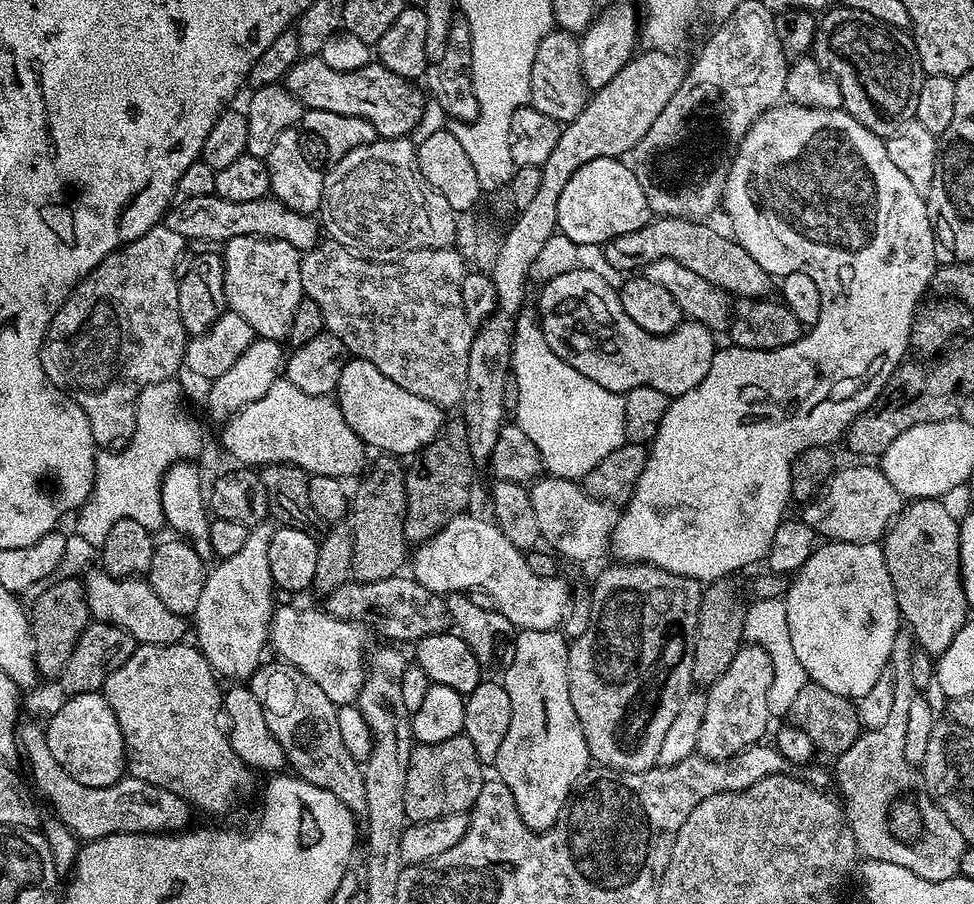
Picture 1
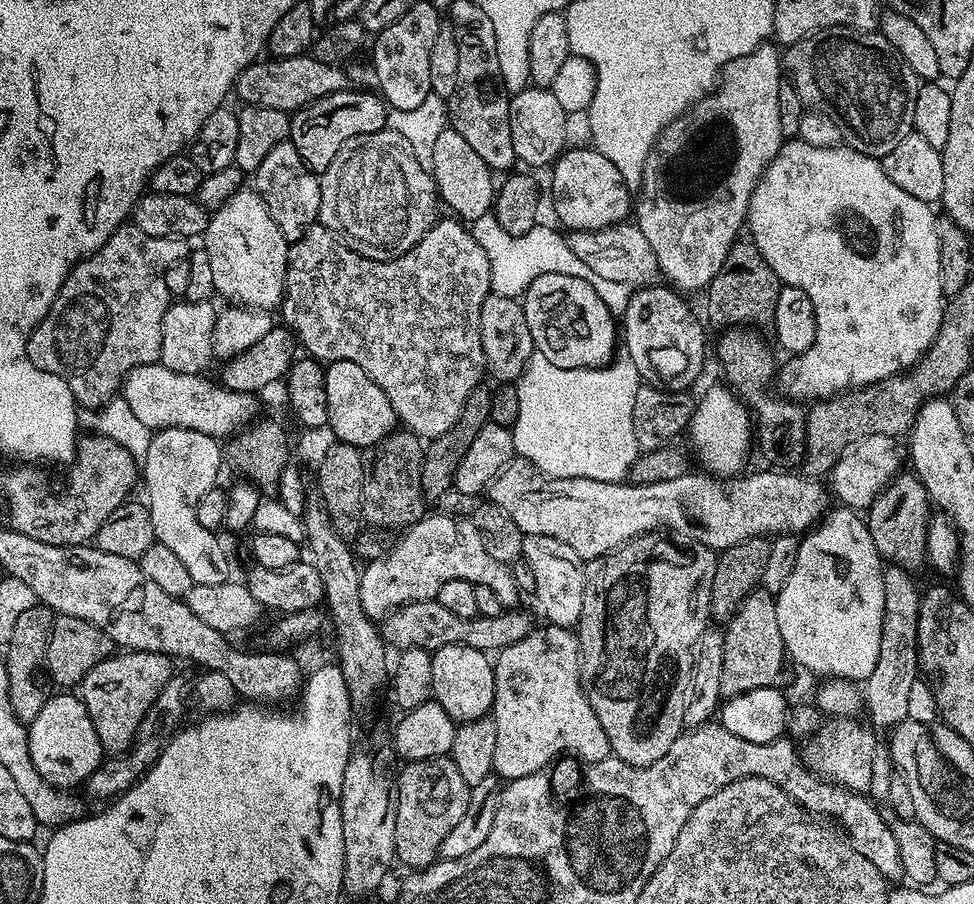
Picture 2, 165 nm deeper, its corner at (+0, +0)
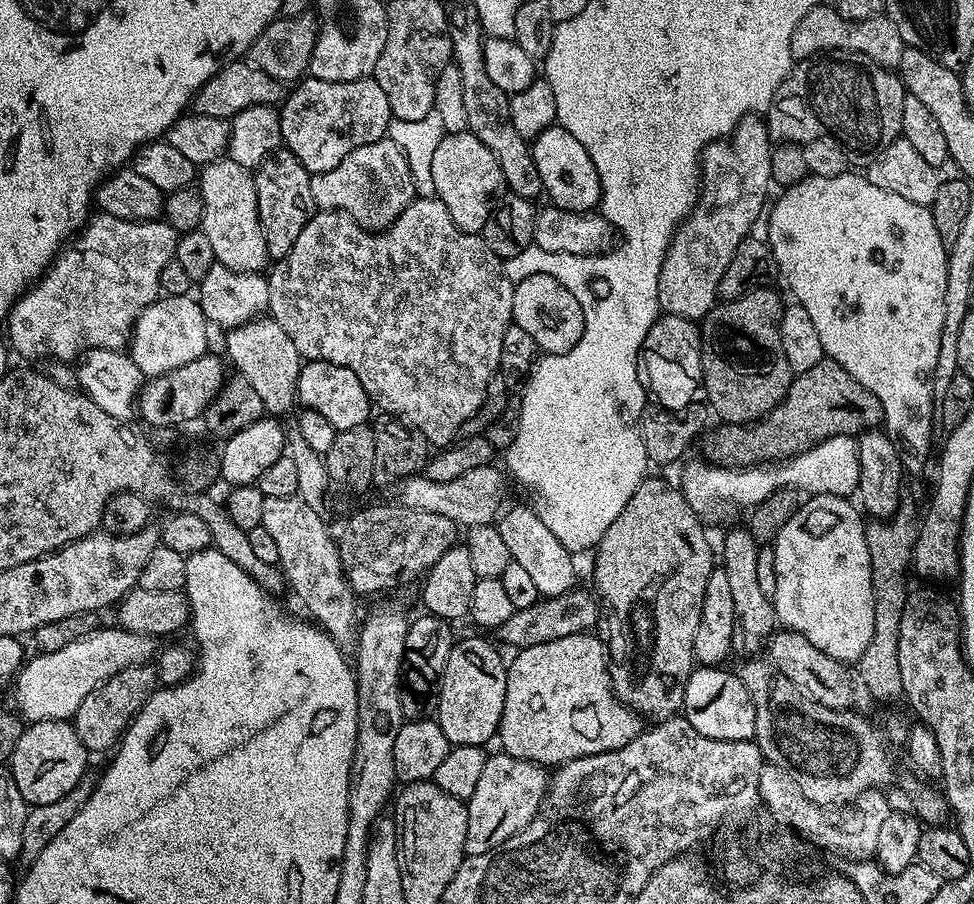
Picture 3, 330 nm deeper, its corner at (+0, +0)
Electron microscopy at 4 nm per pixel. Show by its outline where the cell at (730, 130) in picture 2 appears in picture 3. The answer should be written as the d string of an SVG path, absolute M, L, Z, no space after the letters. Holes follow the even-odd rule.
M759 115L744 117L740 125L732 131L730 137L732 148L709 146L700 157L700 197L692 212L683 220L680 227L672 234L668 250L664 253L662 274L658 282L658 298L661 309L667 315L681 316L687 320L703 321L708 311L717 303L718 282L722 282L722 274L726 274L726 266L734 258L741 240L756 224L756 219L765 211L764 199L768 196L768 186L773 183L771 176L771 154L774 142L768 136L768 125Z

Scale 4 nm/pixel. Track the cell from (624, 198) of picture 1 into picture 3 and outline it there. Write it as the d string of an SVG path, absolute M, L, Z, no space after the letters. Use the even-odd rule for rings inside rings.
M553 126L538 134L530 147L534 166L538 166L538 178L542 178L543 195L549 196L555 207L571 212L591 212L601 203L600 175L590 154L586 154L586 146L582 146L574 134Z

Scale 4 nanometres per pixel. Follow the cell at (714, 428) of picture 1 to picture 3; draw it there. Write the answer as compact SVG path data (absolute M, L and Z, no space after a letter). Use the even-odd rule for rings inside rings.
M849 170L838 174L834 178L822 178L808 174L803 180L794 185L785 187L777 198L776 205L767 213L768 233L766 239L772 247L772 253L776 259L776 266L782 280L788 283L788 288L793 292L795 303L801 304L810 314L814 326L818 329L818 338L822 341L824 355L829 360L838 362L862 386L872 389L872 393L878 398L878 402L884 411L886 431L893 438L904 436L902 440L903 457L918 459L920 467L929 467L928 456L928 424L930 425L930 381L935 370L935 358L938 354L938 346L941 341L943 326L943 298L946 296L947 264L949 249L945 248L938 229L934 226L934 218L931 217L930 207L906 202L899 194L890 194L886 190L878 190L868 181L867 175L855 176L855 171Z

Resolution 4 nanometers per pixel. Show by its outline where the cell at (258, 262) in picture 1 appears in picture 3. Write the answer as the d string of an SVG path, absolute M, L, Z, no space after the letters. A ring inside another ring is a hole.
M221 158L199 169L198 191L204 203L199 231L206 234L216 262L235 272L263 273L269 267L270 257L262 234L253 173L238 166L238 162Z

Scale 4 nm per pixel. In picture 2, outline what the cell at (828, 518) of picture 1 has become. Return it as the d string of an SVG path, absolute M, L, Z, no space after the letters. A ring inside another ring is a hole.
M513 458L500 471L499 478L492 481L486 496L491 503L497 504L505 512L514 522L514 526L518 526L518 530L522 530L525 536L558 538L558 542L566 542L566 546L571 546L574 554L578 554L587 562L605 556L608 552L614 552L625 544L631 544L637 536L656 534L661 530L675 534L684 542L707 544L713 550L723 550L733 548L735 544L755 536L803 534L815 528L829 511L829 489L825 485L824 489L819 479L805 478L792 470L771 471L752 473L749 471L739 478L728 478L721 482L715 476L689 470L682 478L670 478L670 482L634 484L602 482L594 478L548 476L528 460Z

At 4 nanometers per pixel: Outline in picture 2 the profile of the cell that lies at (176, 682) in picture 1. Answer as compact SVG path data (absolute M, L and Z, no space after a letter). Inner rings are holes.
M124 650L119 654L113 654L98 662L98 666L94 666L90 674L86 674L83 684L78 688L78 695L90 714L90 722L94 722L100 745L108 754L123 754L129 751L138 724L174 675L173 661L161 652Z

